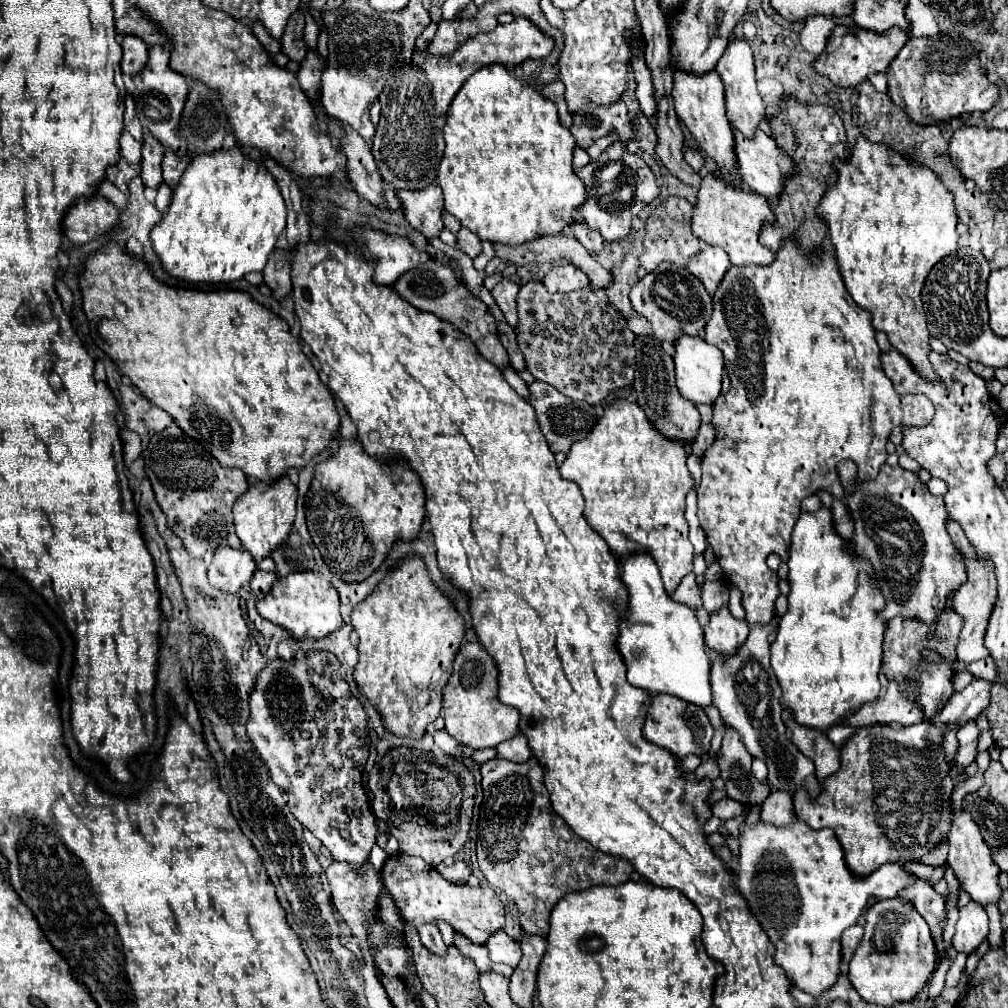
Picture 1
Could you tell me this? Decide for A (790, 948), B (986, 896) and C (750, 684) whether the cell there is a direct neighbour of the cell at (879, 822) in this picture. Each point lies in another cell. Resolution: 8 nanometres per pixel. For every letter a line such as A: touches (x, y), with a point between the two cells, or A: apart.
A: touches (843, 850)
B: touches (950, 826)
C: touches (807, 792)

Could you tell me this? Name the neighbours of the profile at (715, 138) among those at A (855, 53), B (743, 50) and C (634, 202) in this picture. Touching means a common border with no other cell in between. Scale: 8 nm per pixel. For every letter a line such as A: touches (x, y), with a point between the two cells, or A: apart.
A: apart
B: touches (725, 99)
C: apart

